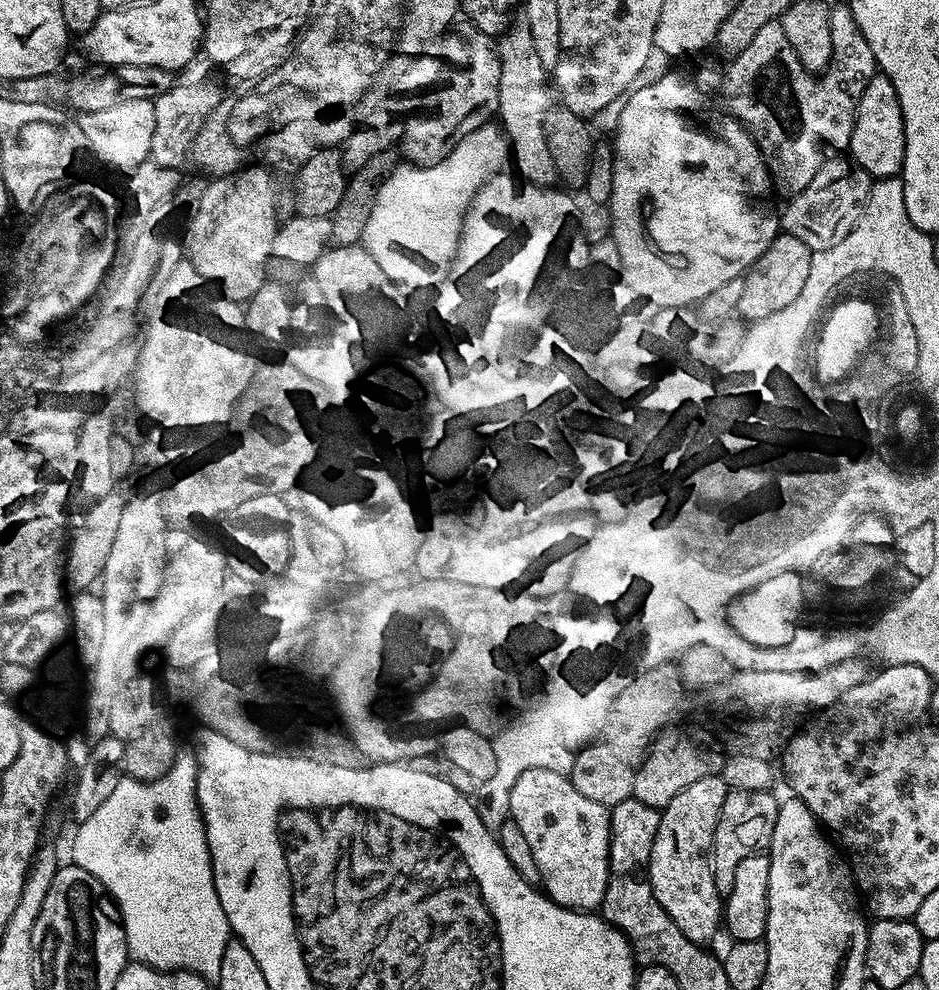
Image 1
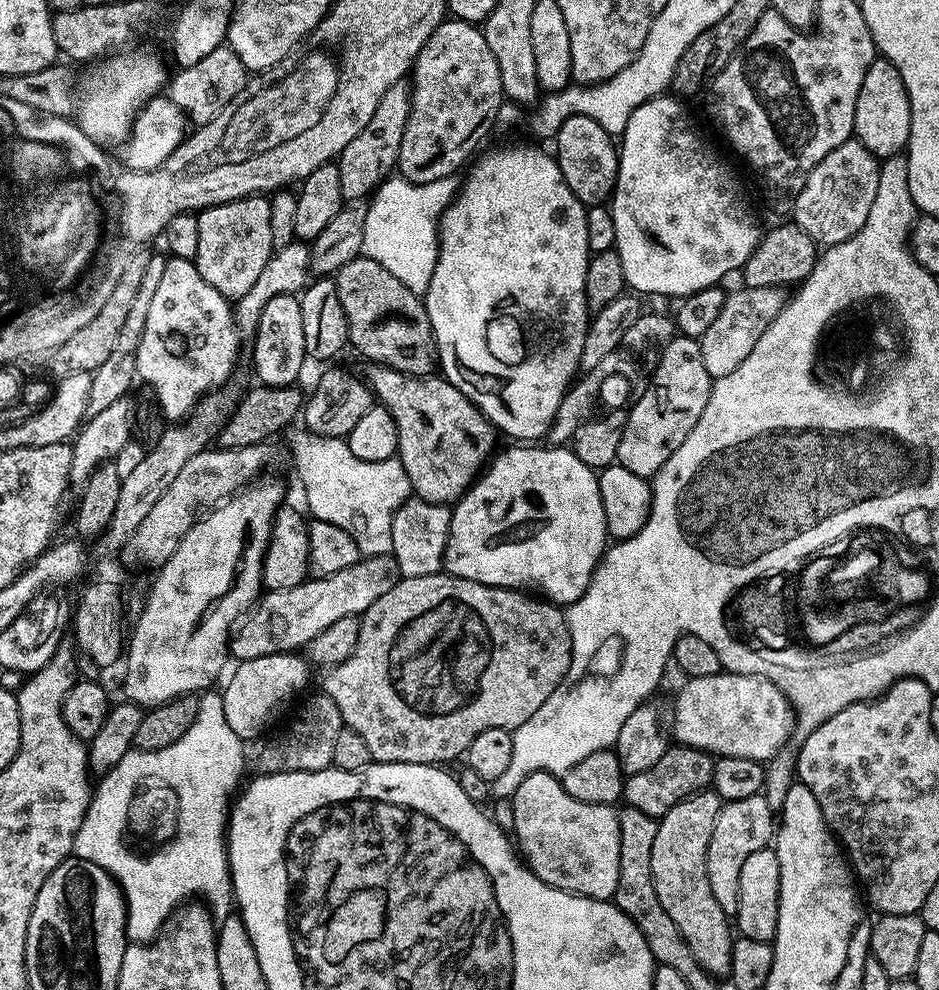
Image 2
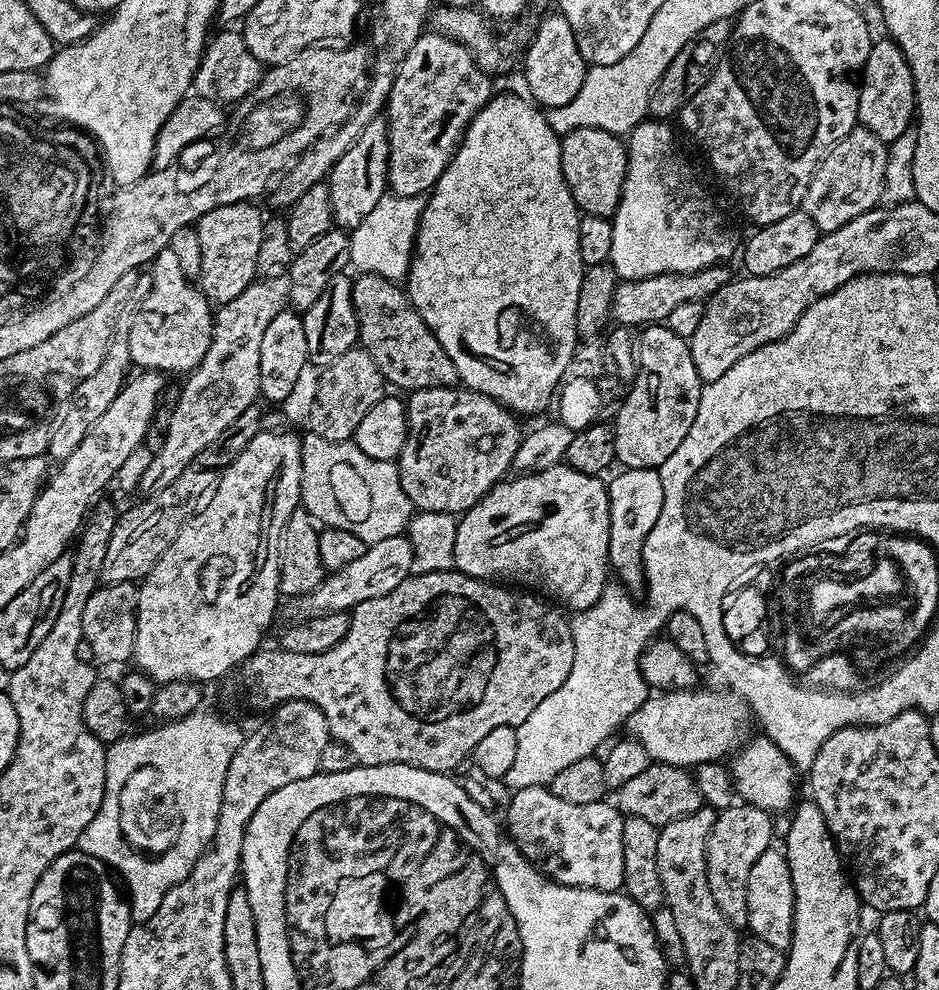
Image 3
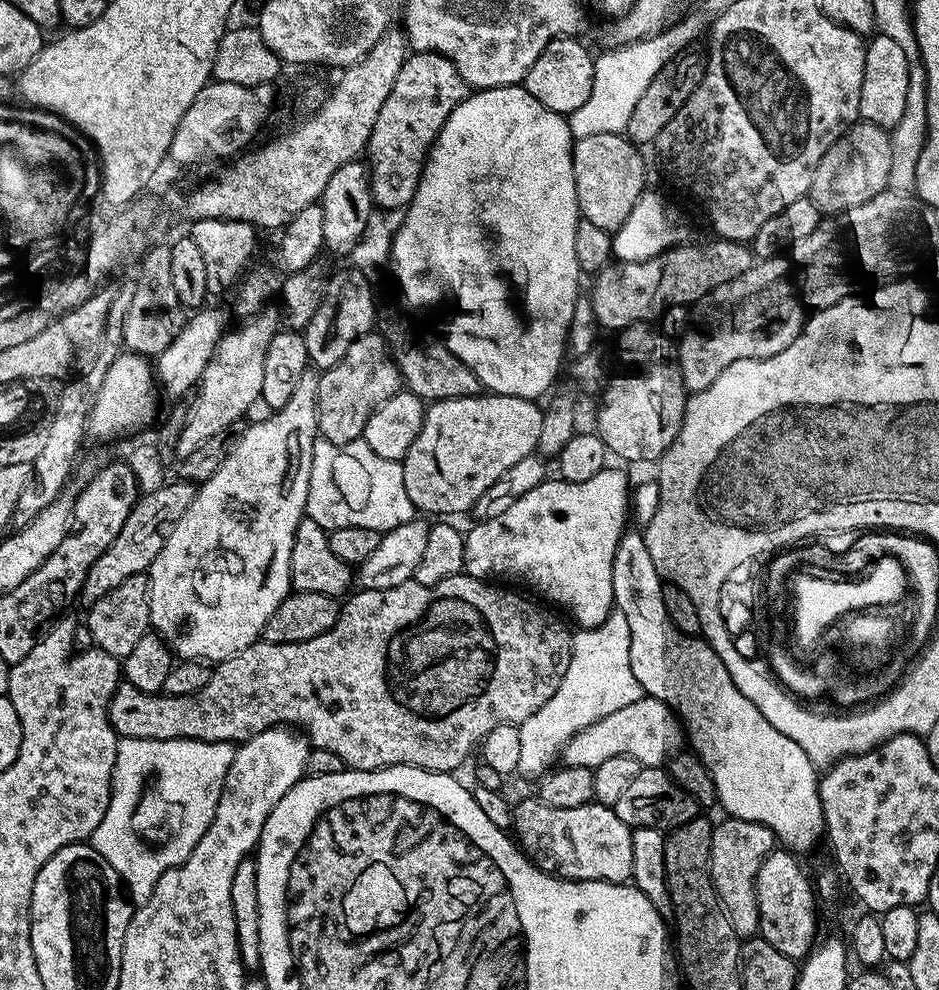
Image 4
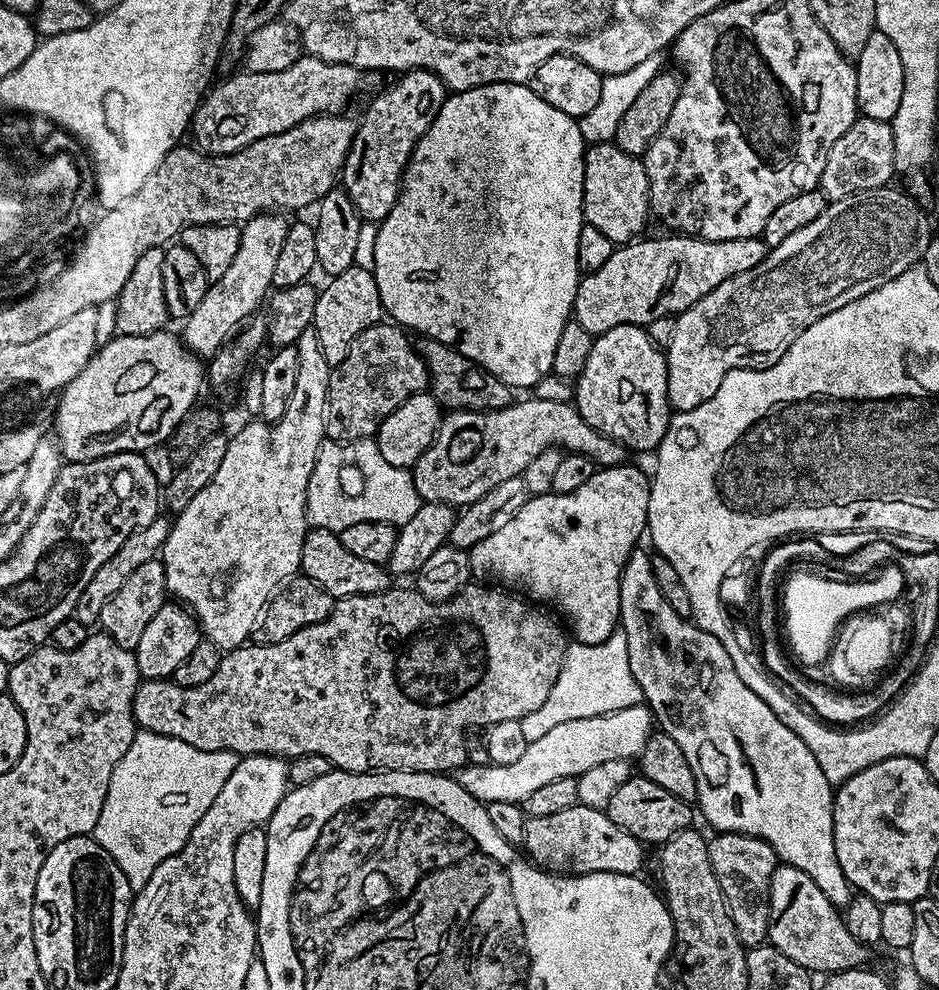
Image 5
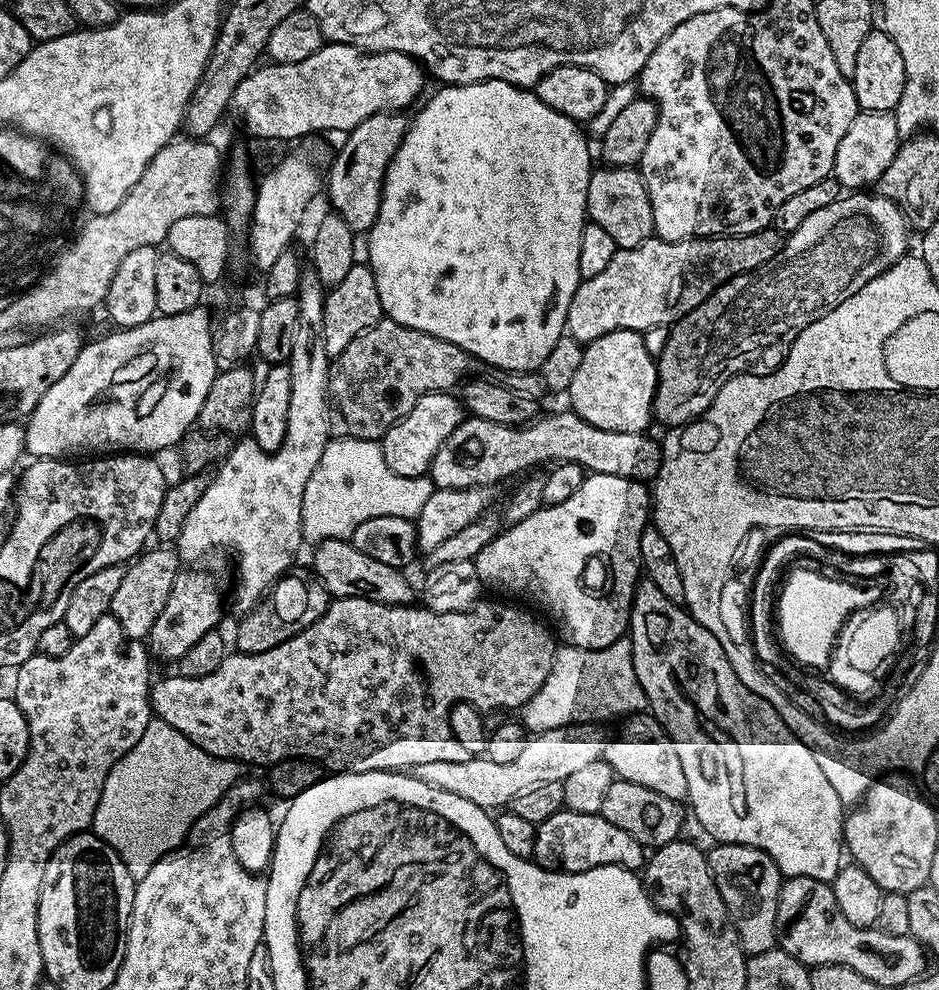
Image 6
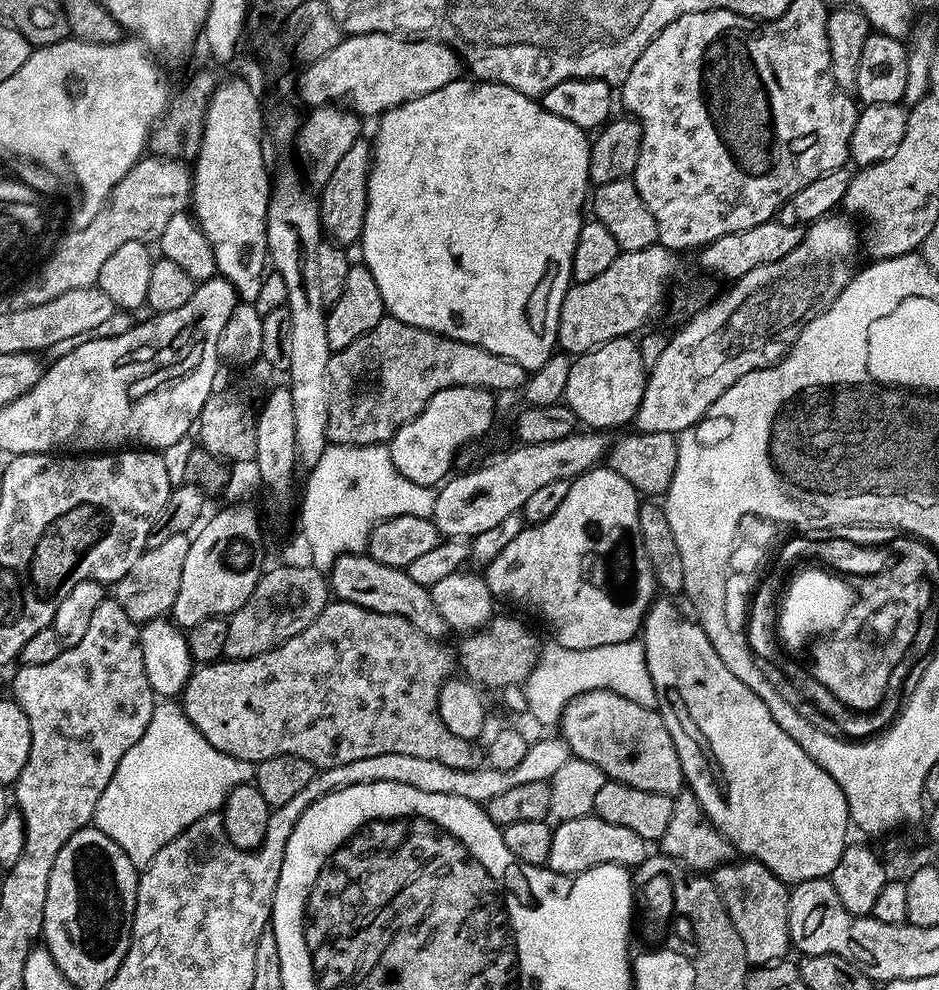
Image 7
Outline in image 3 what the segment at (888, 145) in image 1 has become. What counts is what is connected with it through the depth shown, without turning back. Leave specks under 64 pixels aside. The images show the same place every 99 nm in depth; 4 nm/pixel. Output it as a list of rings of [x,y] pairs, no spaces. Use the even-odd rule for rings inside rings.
[[[890,38],[877,39],[866,58],[864,71],[858,77],[859,127],[870,130],[883,144],[890,145],[894,138],[902,138],[906,130],[913,127],[916,114],[916,87],[910,66],[902,50]]]

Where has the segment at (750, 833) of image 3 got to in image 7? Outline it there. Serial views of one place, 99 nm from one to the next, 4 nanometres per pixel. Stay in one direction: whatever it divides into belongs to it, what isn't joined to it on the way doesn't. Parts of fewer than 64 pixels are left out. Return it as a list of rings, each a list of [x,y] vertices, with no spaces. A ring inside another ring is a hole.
[[[747,858],[723,864],[711,873],[710,878],[726,906],[726,914],[738,938],[742,938],[749,965],[774,964],[785,959],[792,948],[788,921],[789,885],[757,860]]]

